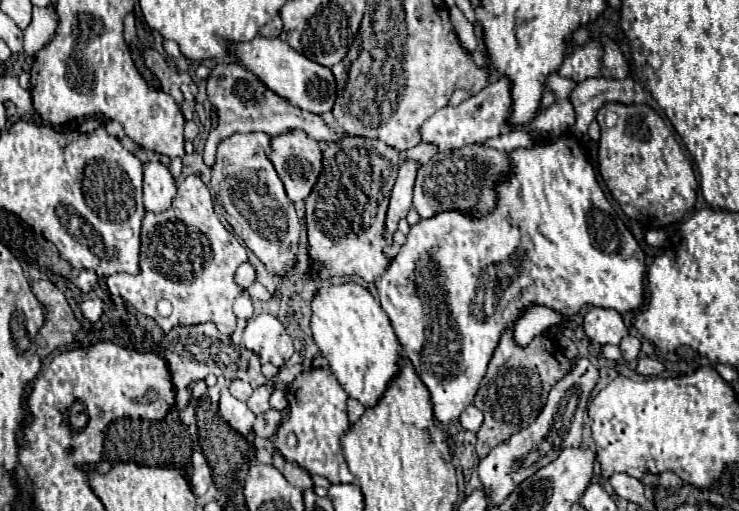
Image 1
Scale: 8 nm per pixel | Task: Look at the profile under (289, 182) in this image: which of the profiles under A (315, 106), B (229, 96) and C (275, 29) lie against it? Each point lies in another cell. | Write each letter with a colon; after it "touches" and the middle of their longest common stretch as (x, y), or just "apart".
A: apart
B: touches (298, 130)
C: apart

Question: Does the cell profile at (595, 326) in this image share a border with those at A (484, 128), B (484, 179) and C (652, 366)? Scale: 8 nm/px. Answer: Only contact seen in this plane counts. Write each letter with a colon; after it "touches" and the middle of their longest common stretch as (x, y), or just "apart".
A: apart
B: apart
C: apart

